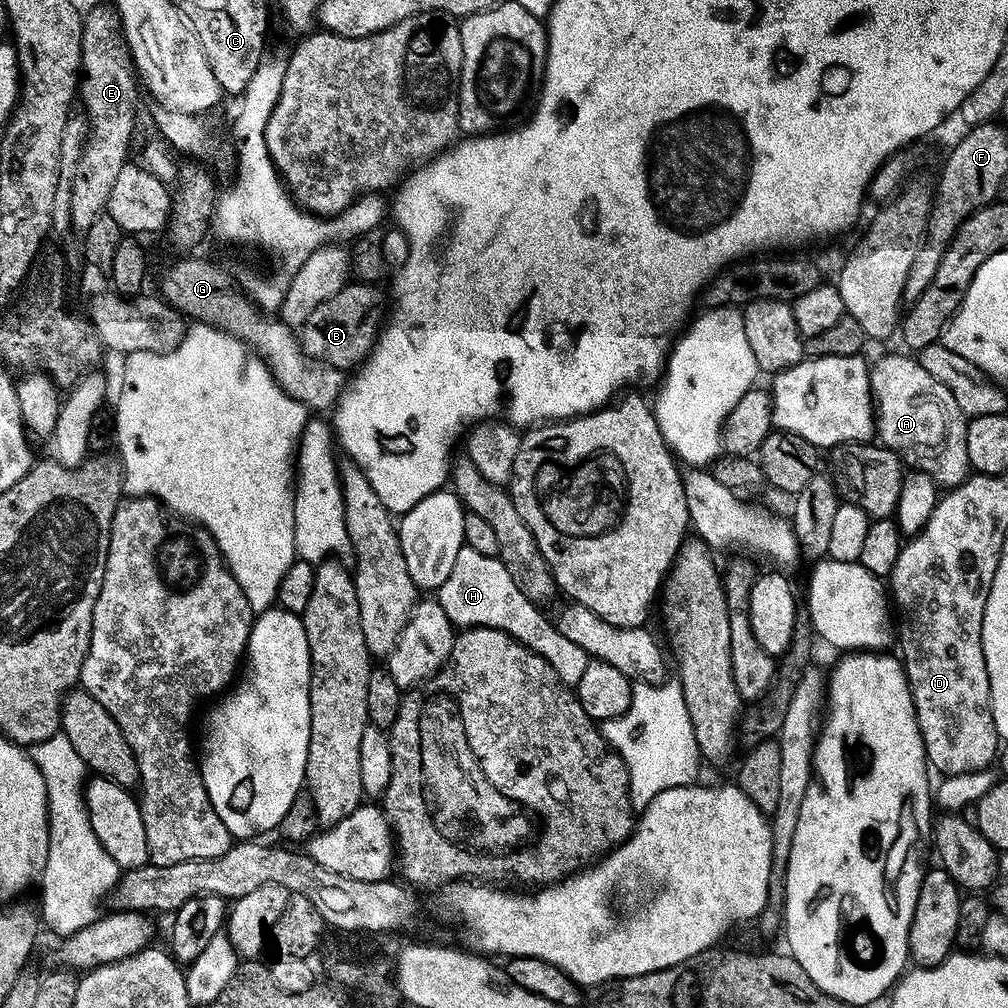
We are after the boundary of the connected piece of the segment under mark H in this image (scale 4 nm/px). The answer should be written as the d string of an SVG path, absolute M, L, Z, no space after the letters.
M464 545L450 570L450 578L446 578L446 582L437 589L436 599L455 627L500 629L532 652L538 653L547 660L549 669L561 685L575 686L586 671L590 658L582 646L574 646L574 642L558 631L549 617L545 618L538 610L539 605L529 599L513 581L499 557L478 554L478 550Z

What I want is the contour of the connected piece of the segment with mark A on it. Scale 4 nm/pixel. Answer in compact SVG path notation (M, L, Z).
M884 356L877 364L871 365L874 428L878 436L880 432L879 443L897 452L909 469L930 474L941 489L957 488L970 475L966 450L969 417L964 415L962 406L958 406L956 395L945 384L938 382L938 378L934 378L934 374L926 370L919 359L908 356Z

